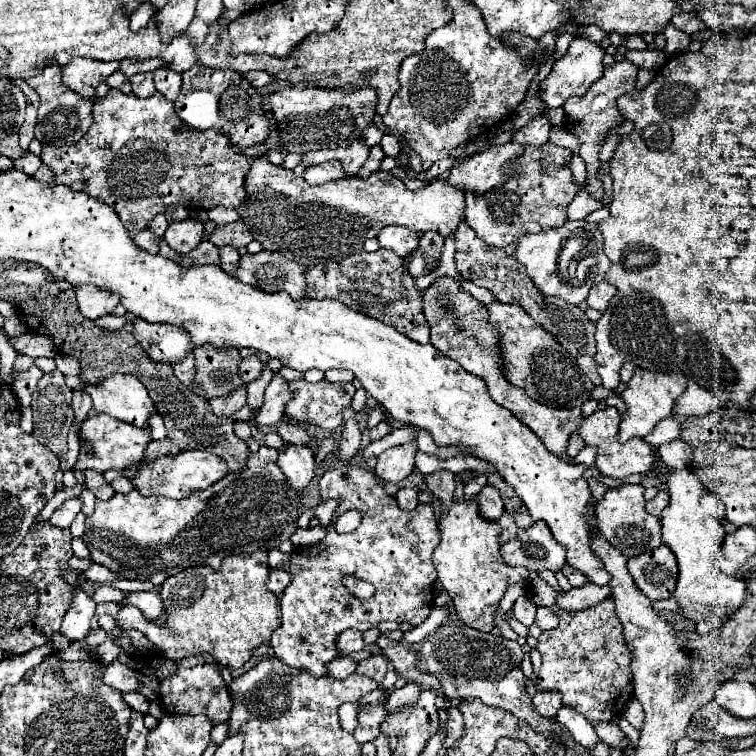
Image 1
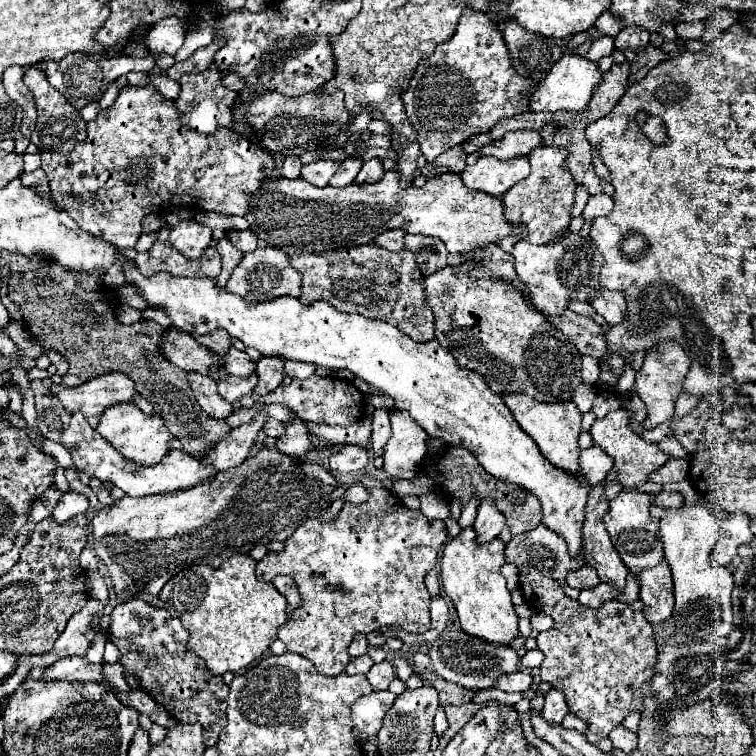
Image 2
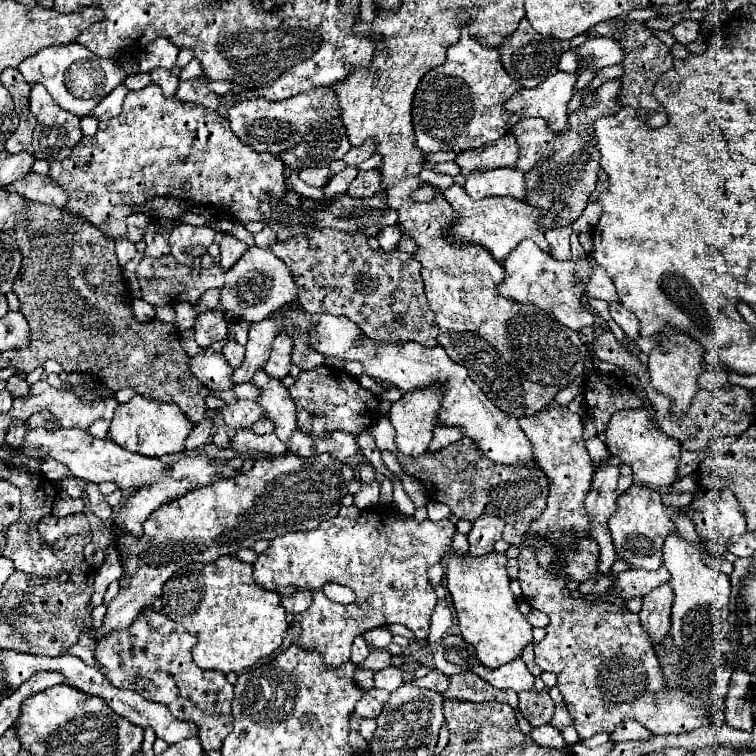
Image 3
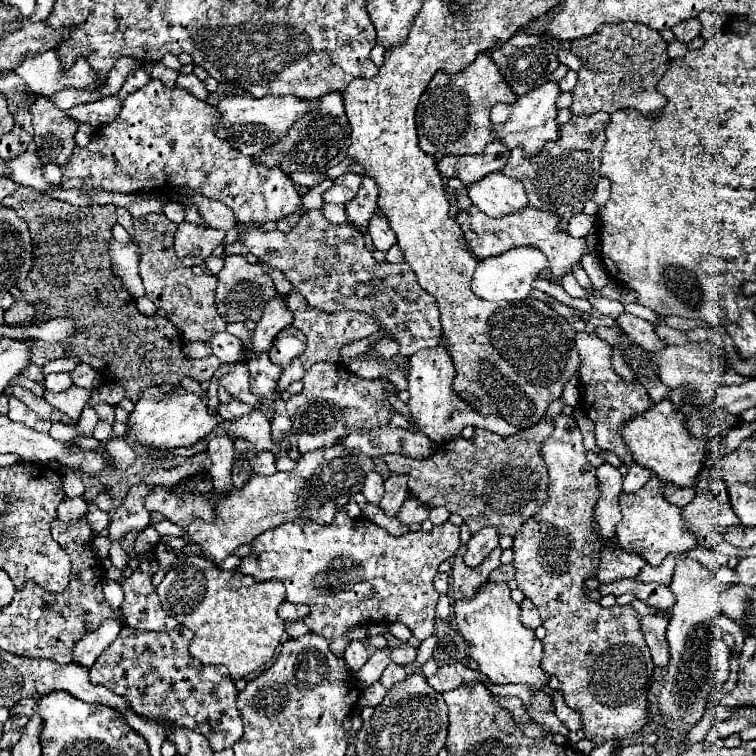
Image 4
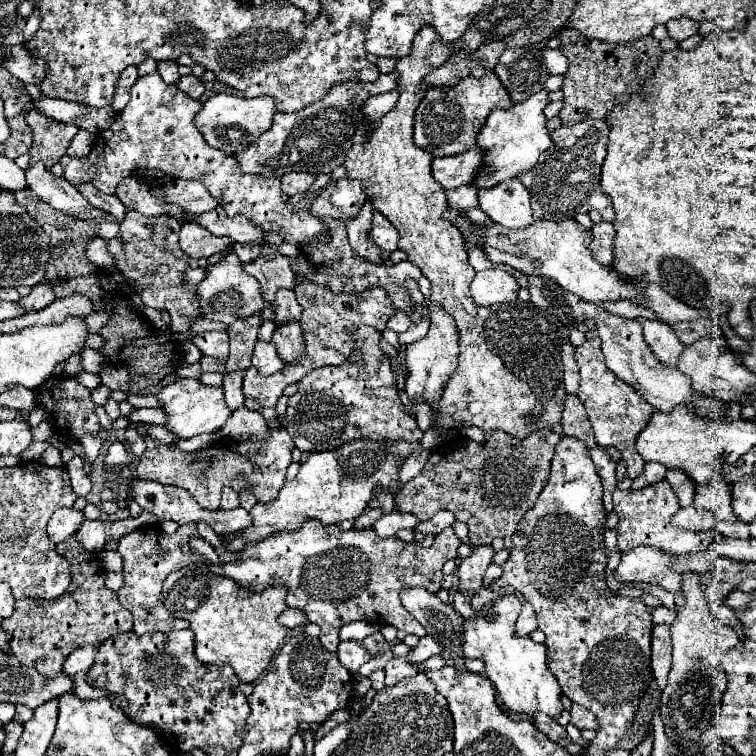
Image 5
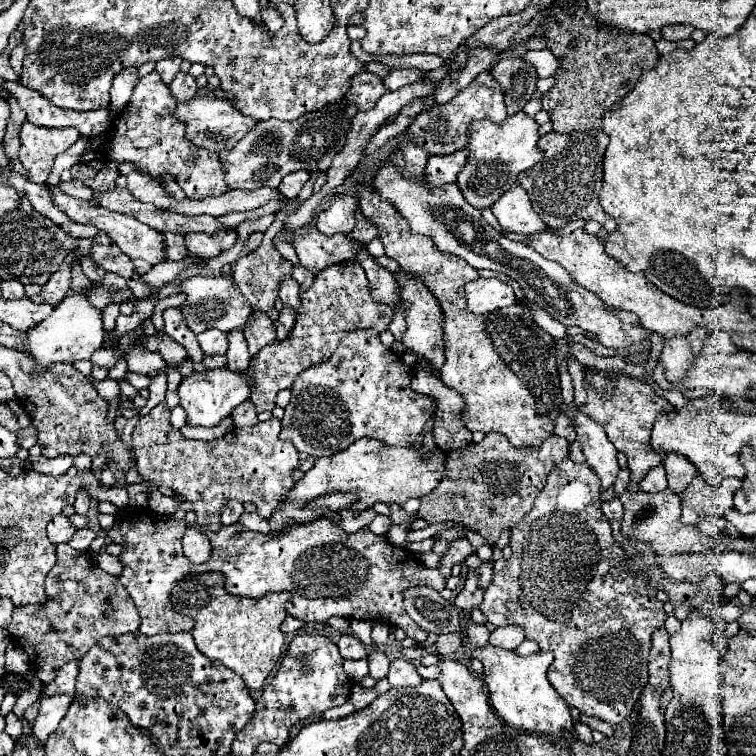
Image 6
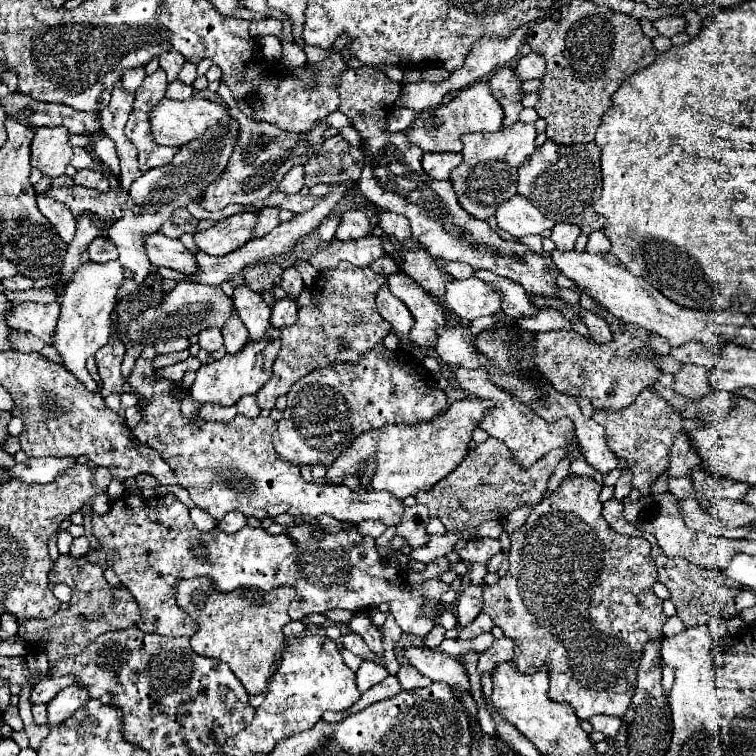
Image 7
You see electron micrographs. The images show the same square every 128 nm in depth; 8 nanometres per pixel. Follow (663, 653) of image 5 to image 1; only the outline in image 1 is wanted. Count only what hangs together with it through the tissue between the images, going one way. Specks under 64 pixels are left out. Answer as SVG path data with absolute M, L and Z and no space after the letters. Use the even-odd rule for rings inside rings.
M664 544L652 552L630 558L628 572L632 574L634 584L638 584L650 600L666 600L674 594L678 566L676 558Z

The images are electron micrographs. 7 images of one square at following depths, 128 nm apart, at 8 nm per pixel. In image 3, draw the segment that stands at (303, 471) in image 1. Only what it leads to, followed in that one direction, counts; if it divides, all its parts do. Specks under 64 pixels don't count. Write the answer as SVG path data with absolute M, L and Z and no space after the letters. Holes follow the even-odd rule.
M262 368L256 372L256 376L252 376L250 382L260 392L256 402L264 408L264 416L272 420L274 434L282 442L288 442L290 434L296 430L296 406L292 404L288 390L280 380L268 380Z

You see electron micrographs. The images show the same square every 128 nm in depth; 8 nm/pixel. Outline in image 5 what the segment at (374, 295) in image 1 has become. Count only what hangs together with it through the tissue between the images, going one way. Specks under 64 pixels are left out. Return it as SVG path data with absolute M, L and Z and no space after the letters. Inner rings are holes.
M218 206L212 212L204 212L204 216L192 216L184 212L182 222L196 222L202 228L206 228L214 236L228 236L232 242L240 244L264 244L264 232L258 230L252 222L248 222L244 216L228 216L222 206ZM324 218L322 222L330 228L330 234L326 236L326 240L320 240L318 244L304 246L300 250L300 262L290 258L294 272L298 272L302 278L314 280L316 284L326 284L336 294L340 294L340 292L360 294L368 286L376 284L376 286L382 286L390 294L390 298L394 302L394 308L410 308L410 296L404 288L404 282L408 278L418 280L422 276L420 268L412 266L408 260L398 262L394 266L376 266L376 264L370 264L366 260L360 260L358 256L354 256L350 244L346 240L346 224L340 222L340 220L328 220L328 218Z

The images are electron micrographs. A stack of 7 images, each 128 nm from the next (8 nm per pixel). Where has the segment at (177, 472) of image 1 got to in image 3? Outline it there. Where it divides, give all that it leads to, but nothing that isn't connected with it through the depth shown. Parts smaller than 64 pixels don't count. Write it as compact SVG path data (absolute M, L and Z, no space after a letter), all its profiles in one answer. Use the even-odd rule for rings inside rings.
M70 428L70 430L28 430L24 434L22 440L22 450L26 456L34 458L34 460L44 460L46 456L66 464L70 468L70 472L76 478L82 478L86 482L116 482L118 488L124 490L136 490L144 484L154 484L166 478L166 464L160 462L158 458L148 458L148 456L140 456L134 452L128 452L124 448L120 448L116 442L112 440L98 440L94 436L88 434L88 430L80 430L80 428Z

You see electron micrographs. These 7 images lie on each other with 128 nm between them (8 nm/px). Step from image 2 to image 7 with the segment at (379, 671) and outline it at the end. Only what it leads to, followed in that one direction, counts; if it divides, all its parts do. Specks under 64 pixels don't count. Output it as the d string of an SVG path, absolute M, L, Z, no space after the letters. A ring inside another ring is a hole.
M402 664L396 676L402 684L402 690L416 690L416 688L424 688L432 684L426 676L420 676L420 672L416 672L416 668L412 668L410 664Z

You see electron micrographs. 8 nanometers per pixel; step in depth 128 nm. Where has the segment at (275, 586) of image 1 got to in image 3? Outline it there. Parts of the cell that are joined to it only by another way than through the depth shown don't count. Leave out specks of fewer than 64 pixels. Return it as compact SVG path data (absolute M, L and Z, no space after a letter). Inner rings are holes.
M298 590L292 596L282 596L282 600L280 600L280 606L290 614L300 614L300 612L308 610L310 604L312 604L312 594L304 592L304 590Z

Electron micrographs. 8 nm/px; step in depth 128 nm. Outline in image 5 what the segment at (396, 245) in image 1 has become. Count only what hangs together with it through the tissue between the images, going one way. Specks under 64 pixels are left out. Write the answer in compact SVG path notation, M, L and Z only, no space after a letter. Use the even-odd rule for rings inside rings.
M376 210L372 214L372 242L384 252L394 252L398 244L396 228L392 228L392 224Z

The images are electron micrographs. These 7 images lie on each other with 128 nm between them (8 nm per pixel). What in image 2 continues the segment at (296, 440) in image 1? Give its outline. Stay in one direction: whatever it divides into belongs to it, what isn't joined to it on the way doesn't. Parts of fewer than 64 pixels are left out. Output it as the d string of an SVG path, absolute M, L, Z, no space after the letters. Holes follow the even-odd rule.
M268 418L266 422L264 422L264 434L266 436L274 436L274 438L278 438L278 436L282 436L284 434L284 424L282 422L278 422L278 420L274 420L274 418Z

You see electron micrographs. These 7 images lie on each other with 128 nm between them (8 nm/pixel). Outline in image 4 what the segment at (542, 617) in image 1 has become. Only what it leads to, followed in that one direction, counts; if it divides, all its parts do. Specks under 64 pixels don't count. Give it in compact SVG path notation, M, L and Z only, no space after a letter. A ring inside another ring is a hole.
M524 598L524 600L520 602L520 622L522 622L526 628L532 628L532 630L536 630L536 628L542 624L536 606L534 606L528 598Z

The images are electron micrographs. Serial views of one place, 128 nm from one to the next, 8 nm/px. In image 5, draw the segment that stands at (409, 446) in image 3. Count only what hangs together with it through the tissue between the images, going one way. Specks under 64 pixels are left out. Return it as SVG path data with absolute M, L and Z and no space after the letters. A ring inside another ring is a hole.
M424 300L422 306L412 312L414 324L418 324L424 318L430 320L428 334L418 342L408 344L404 350L404 358L406 358L404 364L408 370L406 394L410 400L416 396L422 396L428 404L434 404L436 400L440 400L442 390L444 390L446 382L450 380L450 376L456 372L456 366L458 366L458 334L456 334L456 324L454 324L452 316L448 312L444 312L442 308L438 308L438 304L432 300Z

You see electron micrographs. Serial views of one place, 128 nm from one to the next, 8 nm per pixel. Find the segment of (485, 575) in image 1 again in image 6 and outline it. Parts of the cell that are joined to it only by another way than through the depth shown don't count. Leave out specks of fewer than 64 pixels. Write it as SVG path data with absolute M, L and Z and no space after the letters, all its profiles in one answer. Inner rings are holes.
M486 644L484 648L474 650L472 658L478 658L484 664L484 684L488 688L490 706L494 708L496 716L500 716L508 726L522 732L546 734L556 740L562 740L566 730L572 736L576 736L574 720L566 700L556 694L556 690L546 678L548 666L554 660L552 652L534 652L530 656L516 656L512 650L502 650Z

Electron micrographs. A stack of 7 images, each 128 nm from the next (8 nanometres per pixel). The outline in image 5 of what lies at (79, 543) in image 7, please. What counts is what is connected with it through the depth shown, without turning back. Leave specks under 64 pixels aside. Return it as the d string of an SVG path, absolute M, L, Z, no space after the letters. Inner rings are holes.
M84 520L84 524L76 532L76 538L88 552L100 552L106 544L104 524L100 520Z

